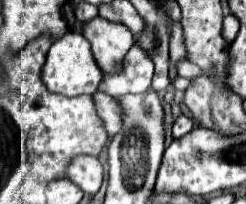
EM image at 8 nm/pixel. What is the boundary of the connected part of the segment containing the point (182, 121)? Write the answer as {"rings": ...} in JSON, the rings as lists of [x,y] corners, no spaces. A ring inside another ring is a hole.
{"rings":[[[179,115],[173,123],[173,139],[179,139],[181,135],[187,135],[193,129],[193,119],[189,119],[187,115]]]}

